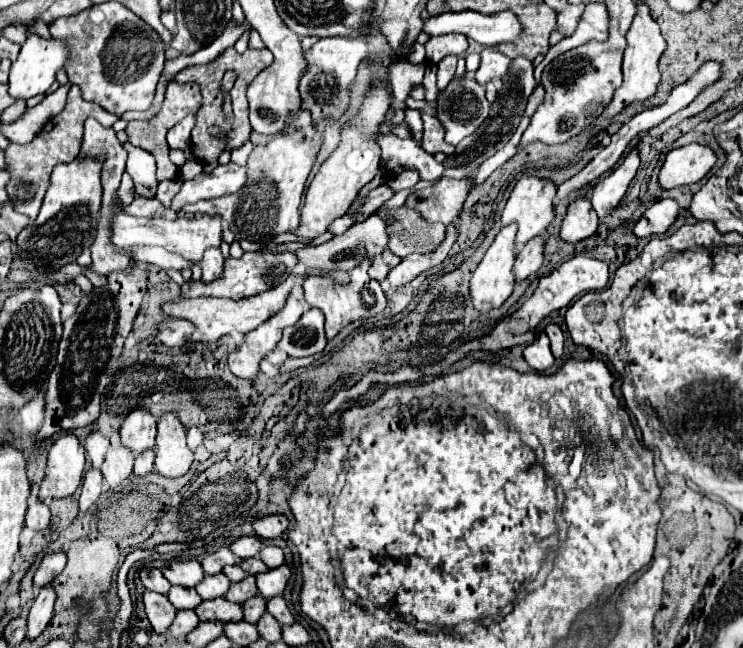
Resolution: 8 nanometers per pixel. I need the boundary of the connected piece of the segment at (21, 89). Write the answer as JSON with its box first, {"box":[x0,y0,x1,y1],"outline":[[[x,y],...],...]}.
{"box":[8,35,70,99],"outline":[[[28,35],[26,43],[20,49],[18,59],[12,63],[8,93],[16,99],[28,99],[28,97],[46,93],[50,85],[56,81],[56,73],[64,69],[68,55],[70,55],[70,43],[66,39],[56,39],[56,37],[44,39],[40,35]]]}

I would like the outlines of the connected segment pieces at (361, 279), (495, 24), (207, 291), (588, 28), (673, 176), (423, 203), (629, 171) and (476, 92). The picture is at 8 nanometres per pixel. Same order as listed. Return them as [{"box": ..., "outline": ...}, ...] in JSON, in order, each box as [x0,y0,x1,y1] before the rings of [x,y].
[{"box":[304,261,388,341],"outline":[[[364,261],[362,265],[358,265],[352,271],[352,279],[348,285],[340,285],[328,277],[308,277],[306,279],[304,297],[312,307],[318,307],[326,315],[326,337],[328,337],[328,341],[334,339],[346,325],[384,313],[384,309],[388,305],[386,297],[380,289],[380,283],[368,275],[368,267],[370,267],[370,261]]]},{"box":[422,11,522,45],"outline":[[[462,11],[462,13],[430,15],[422,23],[422,31],[428,35],[462,33],[482,45],[496,45],[496,43],[518,39],[522,35],[522,23],[510,11],[502,11],[494,15]]]},{"box":[184,253,296,299],"outline":[[[244,253],[242,259],[226,259],[226,267],[224,267],[224,275],[220,279],[216,279],[214,283],[204,285],[200,283],[192,283],[190,281],[190,291],[184,293],[184,297],[202,297],[202,295],[216,295],[216,297],[228,297],[228,299],[244,299],[256,293],[262,293],[266,289],[272,289],[276,285],[280,285],[282,281],[286,281],[286,277],[290,275],[292,267],[296,265],[296,257],[294,253],[278,253],[278,255],[270,255],[270,253]]]},{"box":[534,3,608,84],"outline":[[[588,3],[586,5],[586,11],[578,23],[578,29],[574,31],[574,35],[562,39],[558,45],[550,47],[548,53],[544,56],[544,60],[534,68],[534,77],[539,84],[541,82],[542,71],[544,67],[554,59],[558,57],[560,53],[564,51],[570,51],[578,45],[584,45],[588,43],[590,39],[594,41],[604,41],[608,37],[608,9],[604,3]]]},{"box":[660,143,716,189],"outline":[[[702,143],[672,149],[660,169],[660,185],[664,189],[672,189],[678,185],[698,183],[716,165],[716,161],[716,153]]]},{"box":[404,177,474,225],"outline":[[[444,177],[432,187],[414,191],[406,199],[404,205],[418,209],[418,213],[422,213],[422,217],[426,217],[426,221],[450,225],[454,219],[458,219],[460,209],[464,205],[472,185],[474,185],[472,177],[460,179],[460,181]]]},{"box":[590,149,640,221],"outline":[[[632,149],[622,161],[620,165],[608,175],[604,177],[592,191],[590,203],[594,207],[594,211],[598,213],[598,219],[602,221],[606,215],[610,215],[622,201],[622,197],[628,191],[630,181],[636,175],[636,169],[640,165],[640,157],[638,157],[638,149]]]},{"box":[436,77,490,145],"outline":[[[468,77],[462,81],[452,79],[452,83],[440,91],[436,105],[436,113],[446,127],[446,141],[450,145],[458,145],[464,137],[474,133],[490,113],[484,87]]]}]

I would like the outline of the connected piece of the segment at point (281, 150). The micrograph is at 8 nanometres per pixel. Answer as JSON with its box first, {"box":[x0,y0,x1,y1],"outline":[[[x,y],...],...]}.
{"box":[181,111,320,245],"outline":[[[298,111],[292,117],[290,127],[280,137],[274,137],[268,145],[258,145],[248,157],[248,181],[246,185],[230,195],[210,201],[187,204],[181,212],[206,213],[206,215],[218,215],[222,221],[230,223],[230,231],[236,235],[236,239],[248,239],[254,243],[268,245],[276,235],[290,233],[298,229],[300,225],[300,197],[304,191],[306,177],[312,169],[312,163],[318,155],[320,141],[314,139],[316,127],[312,125],[310,113]]]}

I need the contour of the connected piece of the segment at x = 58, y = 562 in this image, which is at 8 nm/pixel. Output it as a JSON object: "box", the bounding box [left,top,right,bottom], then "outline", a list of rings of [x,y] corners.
{"box":[34,551,66,589],"outline":[[[64,551],[60,553],[54,553],[54,555],[48,555],[42,559],[36,575],[34,575],[34,587],[42,589],[46,585],[52,583],[52,579],[56,577],[56,573],[62,573],[62,569],[66,567],[66,555]]]}

